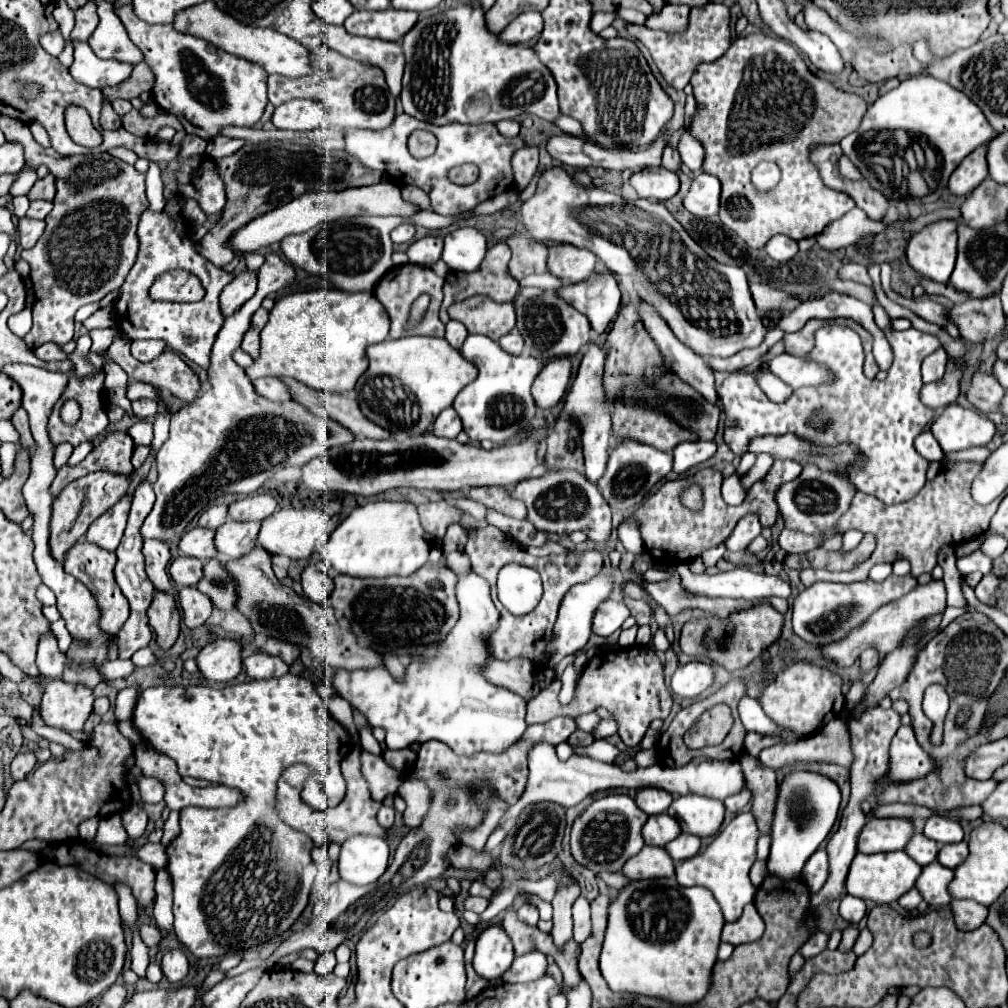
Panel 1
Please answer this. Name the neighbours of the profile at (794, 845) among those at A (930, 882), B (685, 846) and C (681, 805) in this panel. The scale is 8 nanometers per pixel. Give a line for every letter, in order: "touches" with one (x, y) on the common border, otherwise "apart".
A: apart
B: apart
C: apart

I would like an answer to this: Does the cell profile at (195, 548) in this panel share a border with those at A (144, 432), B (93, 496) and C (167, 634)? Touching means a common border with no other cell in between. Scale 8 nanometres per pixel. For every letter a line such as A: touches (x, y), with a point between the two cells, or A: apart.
A: apart
B: apart
C: apart

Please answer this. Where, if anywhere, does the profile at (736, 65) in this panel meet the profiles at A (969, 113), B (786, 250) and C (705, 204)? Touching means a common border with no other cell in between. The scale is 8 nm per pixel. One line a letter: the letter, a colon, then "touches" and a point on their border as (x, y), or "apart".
A: touches (857, 127)
B: touches (775, 235)
C: touches (720, 185)

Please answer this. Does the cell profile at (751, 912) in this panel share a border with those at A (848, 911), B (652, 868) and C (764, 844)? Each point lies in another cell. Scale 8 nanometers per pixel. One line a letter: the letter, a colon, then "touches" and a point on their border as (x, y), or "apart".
A: apart
B: apart
C: apart

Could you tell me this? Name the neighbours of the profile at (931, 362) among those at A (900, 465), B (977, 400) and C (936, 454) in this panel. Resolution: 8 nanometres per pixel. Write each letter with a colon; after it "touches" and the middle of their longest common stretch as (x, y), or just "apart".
A: touches (922, 362)
B: apart
C: apart

